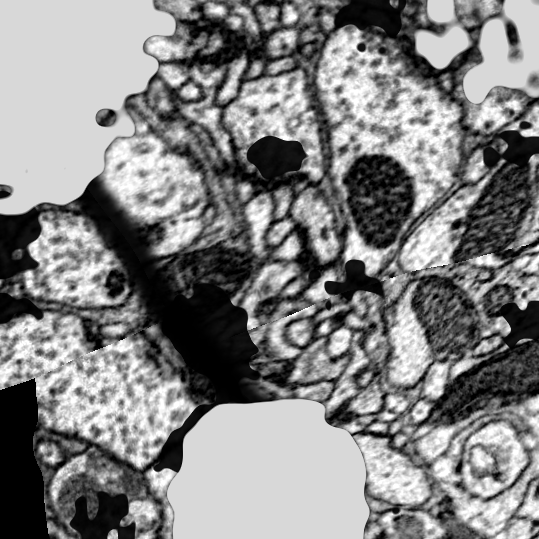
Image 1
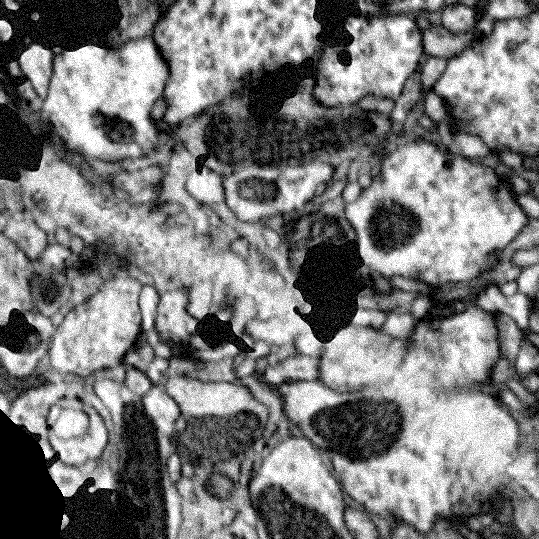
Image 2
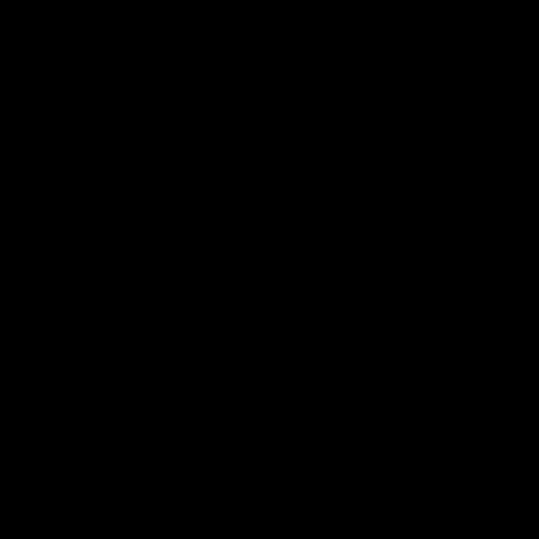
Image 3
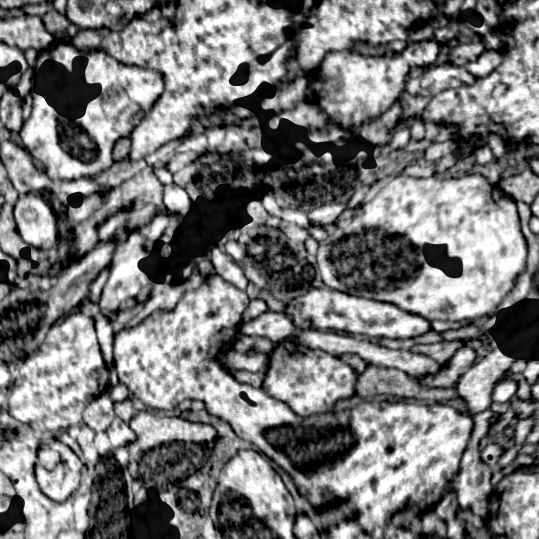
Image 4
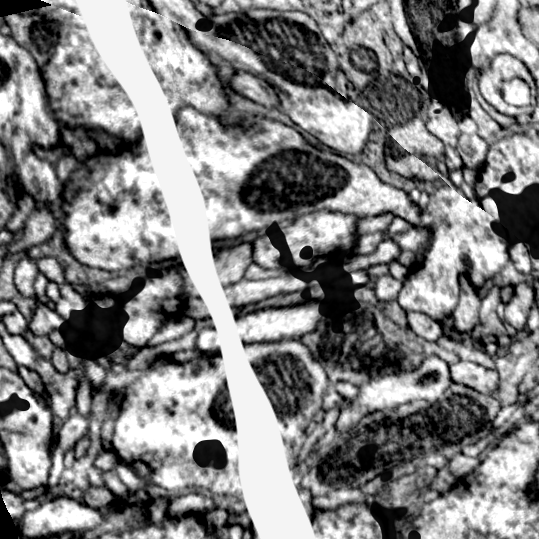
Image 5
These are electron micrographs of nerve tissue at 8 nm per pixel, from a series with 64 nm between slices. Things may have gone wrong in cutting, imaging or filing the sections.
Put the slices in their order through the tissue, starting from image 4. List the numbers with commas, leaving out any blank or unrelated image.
4, 5, 2, 1

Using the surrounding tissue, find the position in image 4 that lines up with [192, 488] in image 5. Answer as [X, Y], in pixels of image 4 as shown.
[454, 181]

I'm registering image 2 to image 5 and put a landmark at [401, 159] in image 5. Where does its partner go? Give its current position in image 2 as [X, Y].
[242, 417]

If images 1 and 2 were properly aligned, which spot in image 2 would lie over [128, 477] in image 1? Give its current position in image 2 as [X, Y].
[151, 25]

